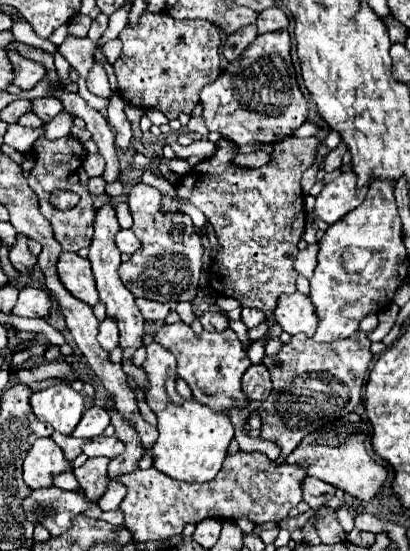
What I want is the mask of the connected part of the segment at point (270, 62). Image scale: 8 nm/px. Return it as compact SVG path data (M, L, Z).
M288 30L258 34L256 40L244 50L240 60L230 62L222 76L204 86L200 94L204 106L202 118L210 132L244 144L276 144L290 136L308 116L308 104L298 88L296 72L290 60L290 34Z

